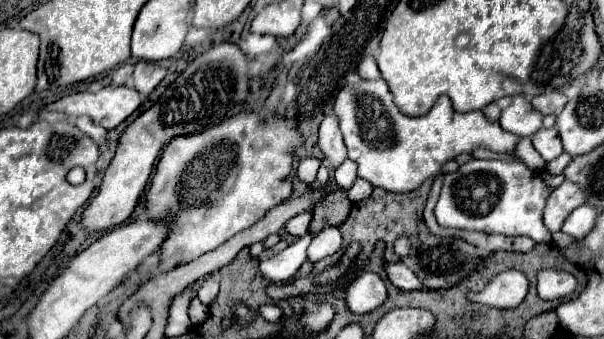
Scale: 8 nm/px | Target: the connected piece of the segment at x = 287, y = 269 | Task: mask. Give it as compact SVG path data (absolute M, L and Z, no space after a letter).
M308 232L306 236L298 238L288 248L278 252L274 258L260 262L262 276L270 282L288 282L298 272L302 262L306 260L306 248L308 248L310 240L312 240L312 234Z

